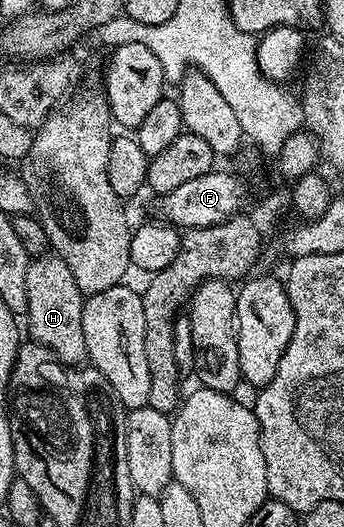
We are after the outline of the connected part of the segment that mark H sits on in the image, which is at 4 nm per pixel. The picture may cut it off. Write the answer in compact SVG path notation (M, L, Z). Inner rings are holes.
M45 252L29 261L26 272L27 337L33 342L50 348L50 352L54 352L56 359L64 363L65 366L78 366L88 362L86 335L82 332L82 308L85 297L86 295L78 288L78 283L74 281L70 268L66 268L66 264L57 254Z

